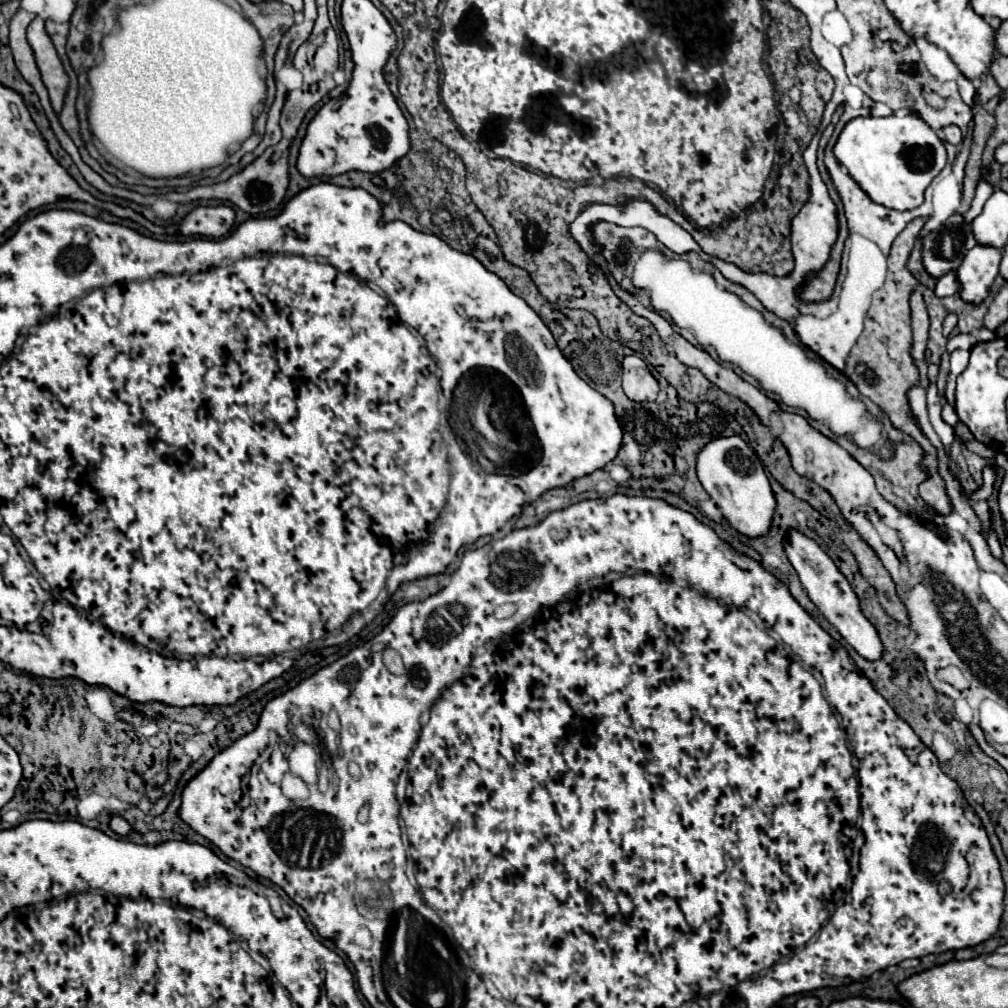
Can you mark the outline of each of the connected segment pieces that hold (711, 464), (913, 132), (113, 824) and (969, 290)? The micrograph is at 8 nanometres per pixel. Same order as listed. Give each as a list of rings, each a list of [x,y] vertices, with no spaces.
[[[740,436],[710,440],[698,452],[696,472],[704,490],[718,504],[718,508],[722,510],[724,518],[730,522],[732,528],[736,528],[740,534],[750,538],[756,538],[768,532],[774,516],[776,500],[772,494],[768,476],[764,472],[762,460]]]
[[[896,112],[888,118],[858,116],[850,120],[834,146],[834,156],[874,202],[894,210],[918,208],[924,202],[924,190],[946,166],[944,142],[914,112]]]
[[[112,814],[110,816],[110,830],[114,830],[120,836],[128,836],[128,834],[134,832],[134,828],[130,826],[130,822],[124,816],[120,816],[120,814]]]
[[[974,246],[958,268],[960,296],[966,302],[982,302],[988,296],[988,288],[996,278],[1002,250],[996,246]]]

